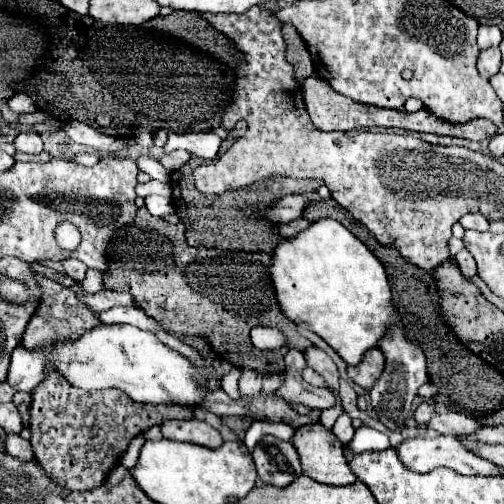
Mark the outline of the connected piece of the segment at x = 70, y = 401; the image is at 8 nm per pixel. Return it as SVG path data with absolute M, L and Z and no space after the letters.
M53 368L47 370L45 380L31 392L33 402L31 402L31 420L29 420L29 430L31 430L31 446L33 446L33 454L35 460L45 468L47 474L51 474L51 478L69 488L69 490L91 490L95 486L99 486L105 476L109 474L109 470L117 464L121 452L127 448L129 440L135 438L137 434L149 430L151 426L163 424L165 420L181 420L181 418L189 418L191 410L179 404L165 404L165 406L149 406L149 404L137 404L133 402L127 394L123 394L121 390L109 388L109 390L99 390L99 392L85 392L85 390L77 390L73 386L69 386L69 382L55 372Z

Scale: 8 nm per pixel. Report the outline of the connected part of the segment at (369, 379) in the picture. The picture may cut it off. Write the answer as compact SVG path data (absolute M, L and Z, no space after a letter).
M371 348L367 350L367 354L363 356L361 364L357 366L347 366L347 374L349 378L359 384L361 388L369 390L373 386L373 382L377 382L377 378L381 376L385 366L385 356L379 348Z

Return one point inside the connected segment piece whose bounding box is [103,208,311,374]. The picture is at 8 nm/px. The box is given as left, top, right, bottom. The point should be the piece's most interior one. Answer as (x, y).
(218, 295)

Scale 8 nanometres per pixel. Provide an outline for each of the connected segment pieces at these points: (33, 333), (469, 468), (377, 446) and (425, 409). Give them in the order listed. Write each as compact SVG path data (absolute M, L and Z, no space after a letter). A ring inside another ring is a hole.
M33 272L33 276L35 276L39 288L43 290L43 296L41 296L41 302L39 302L39 306L37 306L33 318L29 320L29 324L27 324L25 332L23 332L21 344L23 344L25 348L37 348L37 346L49 344L51 338L53 338L51 334L55 332L55 318L67 318L67 322L69 322L73 334L83 334L85 330L91 330L91 328L95 328L95 326L101 324L101 320L99 320L87 306L83 306L83 304L79 302L79 298L75 296L75 292L73 292L71 288L65 288L65 286L61 286L59 282L55 282L55 280L51 280L51 278L45 278L43 274L37 274L37 272Z
M437 436L437 438L409 438L409 440L403 440L397 448L397 456L401 458L403 466L409 466L409 470L413 472L419 472L419 474L425 474L429 470L435 470L435 468L441 468L441 466L447 466L459 474L483 474L483 476L493 476L493 474L499 474L503 476L501 468L495 466L493 462L481 458L481 456L475 456L471 454L469 450L465 450L461 446L461 442L455 438L455 436Z
M361 426L359 430L355 430L355 438L351 440L351 448L359 454L359 452L367 452L367 450L387 450L389 448L389 438L373 428L365 428Z
M421 404L421 406L417 406L417 410L415 410L415 414L413 414L413 418L415 418L415 422L417 422L419 426L427 424L427 422L431 420L431 416L433 416L433 406L431 406L431 404Z

